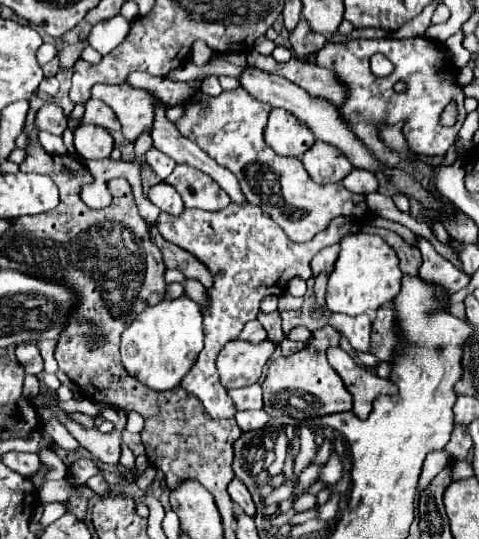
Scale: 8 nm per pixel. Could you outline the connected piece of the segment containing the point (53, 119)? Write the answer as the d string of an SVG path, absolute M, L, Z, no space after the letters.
M47 102L39 112L37 112L37 128L61 136L63 130L67 128L67 116L63 114L63 108L57 106L55 102Z

